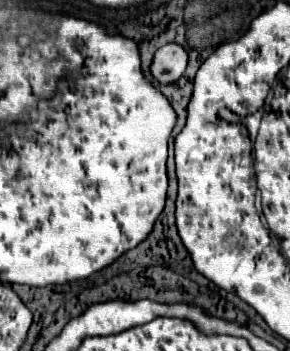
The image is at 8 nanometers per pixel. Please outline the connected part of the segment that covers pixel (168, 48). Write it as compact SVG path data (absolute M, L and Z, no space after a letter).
M180 44L162 46L152 62L152 76L160 84L170 84L178 80L188 66L188 52Z

